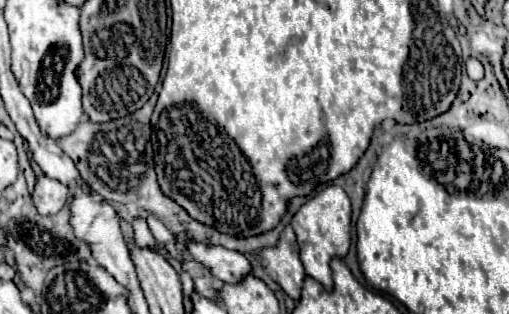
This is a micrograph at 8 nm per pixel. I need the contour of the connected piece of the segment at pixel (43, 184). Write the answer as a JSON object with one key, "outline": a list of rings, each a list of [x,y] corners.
{"outline":[[[42,174],[40,178],[36,178],[32,200],[40,214],[56,214],[68,202],[68,188],[64,188],[64,184],[60,184],[58,180]]]}

